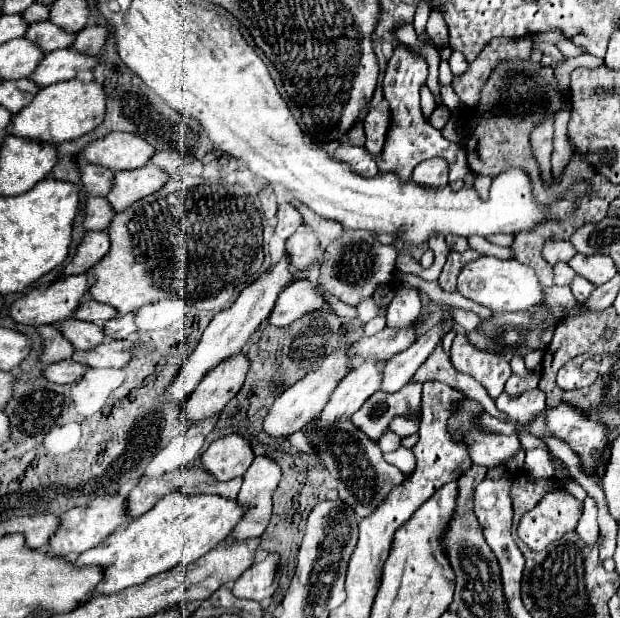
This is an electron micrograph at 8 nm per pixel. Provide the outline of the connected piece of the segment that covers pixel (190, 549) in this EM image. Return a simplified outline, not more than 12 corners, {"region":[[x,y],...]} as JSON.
{"region":[[167,494],[79,554],[115,594],[231,536],[245,504]]}

